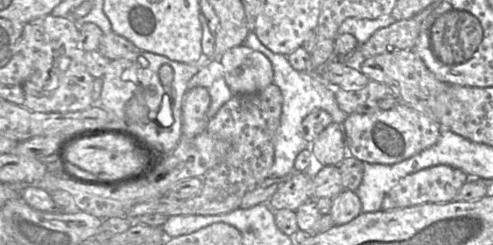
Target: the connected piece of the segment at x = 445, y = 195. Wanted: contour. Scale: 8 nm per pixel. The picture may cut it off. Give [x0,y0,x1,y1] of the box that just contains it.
[382,165,468,210]

